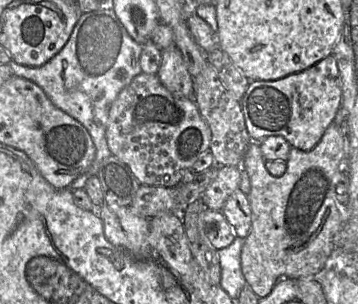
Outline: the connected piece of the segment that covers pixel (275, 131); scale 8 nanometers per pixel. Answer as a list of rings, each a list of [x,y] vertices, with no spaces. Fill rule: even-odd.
[[[331,54],[298,73],[271,81],[250,81],[240,104],[251,141],[282,136],[302,151],[313,149],[333,123],[342,102],[341,76]]]

